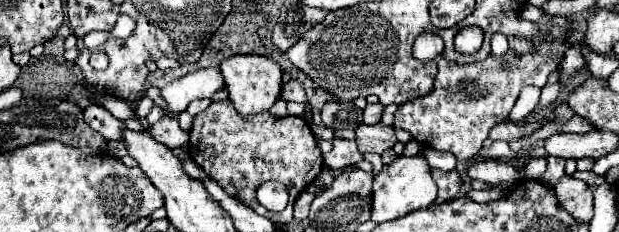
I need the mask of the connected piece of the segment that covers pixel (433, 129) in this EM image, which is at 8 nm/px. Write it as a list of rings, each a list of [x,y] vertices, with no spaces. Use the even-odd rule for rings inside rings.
[[[551,17],[547,37],[523,57],[517,57],[517,53],[509,49],[503,57],[489,53],[487,59],[471,65],[439,59],[439,73],[431,93],[399,105],[393,127],[409,131],[413,139],[425,147],[453,153],[457,161],[471,159],[475,153],[479,153],[483,141],[489,137],[491,127],[507,119],[521,89],[527,85],[545,87],[549,73],[559,69],[559,63],[571,45],[567,27],[567,17]]]

